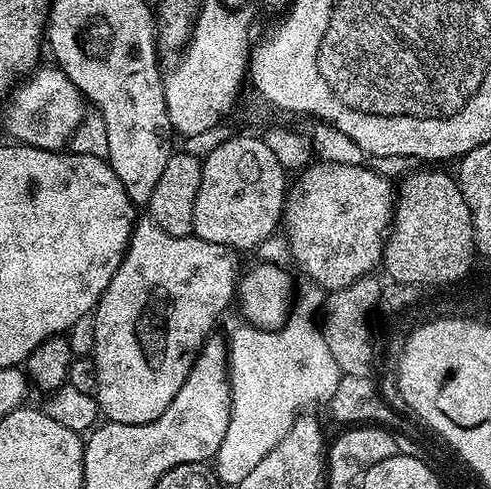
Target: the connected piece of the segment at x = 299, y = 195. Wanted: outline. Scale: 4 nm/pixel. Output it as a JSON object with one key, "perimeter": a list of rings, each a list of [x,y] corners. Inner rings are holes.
{"perimeter":[[[315,160],[294,179],[287,191],[281,219],[282,233],[291,237],[291,254],[295,262],[307,273],[316,286],[330,292],[345,288],[370,275],[383,260],[383,243],[391,229],[391,215],[395,212],[397,190],[379,174],[366,170],[366,165],[350,162],[325,162]]]}

